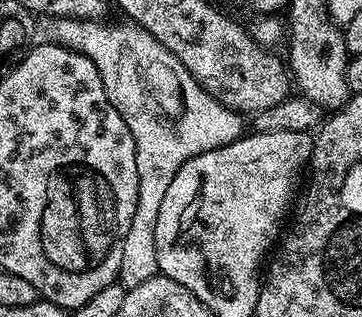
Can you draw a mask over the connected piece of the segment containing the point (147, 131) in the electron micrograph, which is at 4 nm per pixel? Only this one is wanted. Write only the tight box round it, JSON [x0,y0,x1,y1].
[52,18,243,289]

